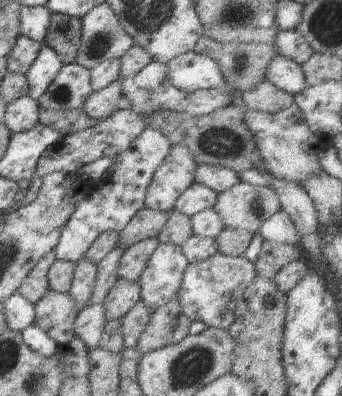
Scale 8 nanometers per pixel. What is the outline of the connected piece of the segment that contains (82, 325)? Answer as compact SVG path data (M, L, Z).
M103 304L89 305L76 317L74 335L83 340L90 350L98 348L106 322L105 306Z

